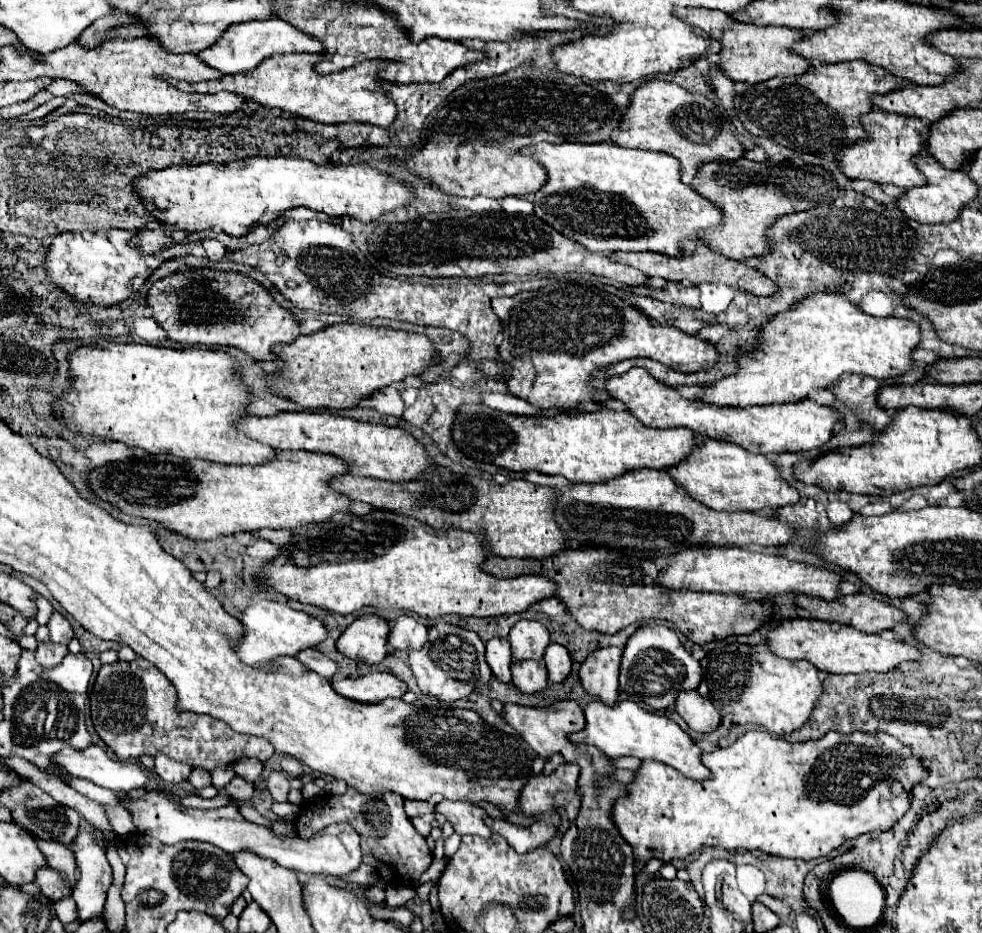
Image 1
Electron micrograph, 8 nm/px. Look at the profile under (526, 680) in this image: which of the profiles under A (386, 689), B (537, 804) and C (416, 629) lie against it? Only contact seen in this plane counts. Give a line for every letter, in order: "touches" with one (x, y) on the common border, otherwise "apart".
A: apart
B: apart
C: apart

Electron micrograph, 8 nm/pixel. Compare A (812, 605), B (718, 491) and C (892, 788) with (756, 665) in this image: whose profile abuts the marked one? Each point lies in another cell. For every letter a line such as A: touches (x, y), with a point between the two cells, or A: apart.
A: apart
B: apart
C: touches (771, 733)

